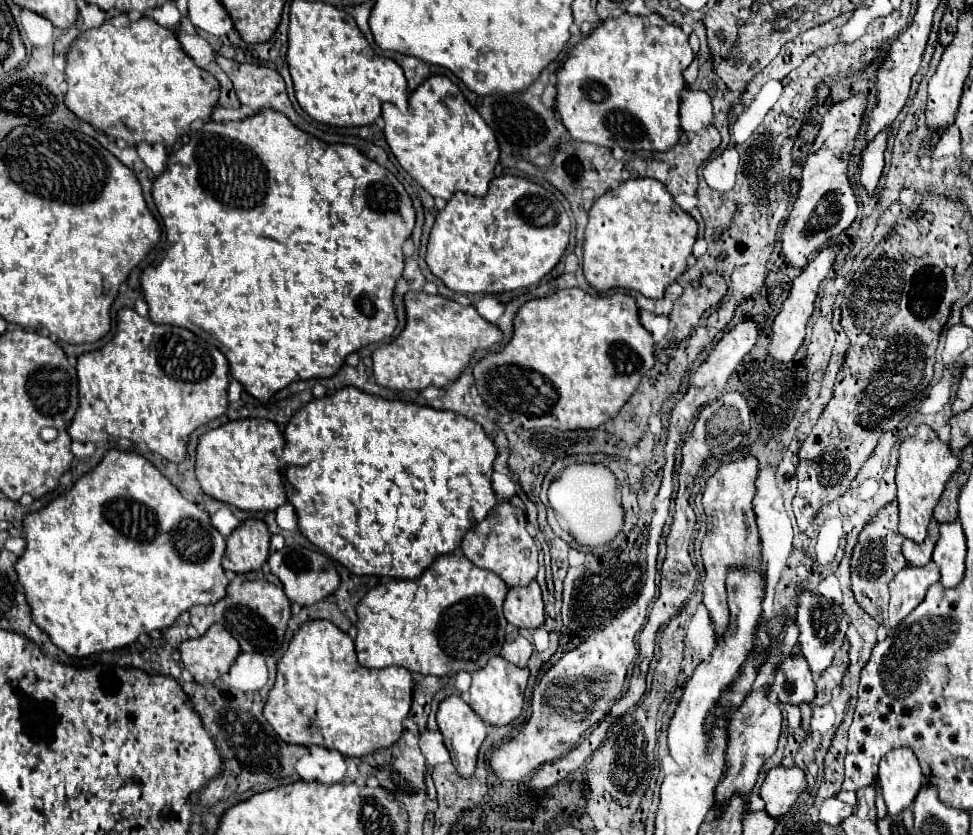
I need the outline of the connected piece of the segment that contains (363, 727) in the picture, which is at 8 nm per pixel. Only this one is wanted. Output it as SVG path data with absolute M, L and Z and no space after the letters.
M314 619L314 621L306 621L304 625L300 625L298 633L292 637L288 651L278 659L276 663L276 681L274 687L268 693L268 701L264 705L264 717L268 719L268 723L276 729L276 733L288 741L288 743L296 743L296 745L320 745L320 747L334 747L336 751L340 751L342 755L350 755L350 757L362 757L366 753L372 753L376 749L382 747L390 747L392 743L396 743L396 739L400 739L400 731L404 731L402 721L408 717L410 713L410 703L412 703L412 677L404 667L386 667L386 669L366 669L358 663L356 653L354 653L354 641L340 631L334 623L326 621L326 619Z

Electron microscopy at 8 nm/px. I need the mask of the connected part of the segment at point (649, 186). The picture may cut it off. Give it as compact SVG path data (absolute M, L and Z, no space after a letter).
M648 177L624 181L596 199L588 211L582 247L584 277L598 291L628 289L660 299L666 285L676 281L686 269L696 235L696 221L674 203L660 181Z

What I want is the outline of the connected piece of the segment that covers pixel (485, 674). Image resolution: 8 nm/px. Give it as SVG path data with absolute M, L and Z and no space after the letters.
M492 657L488 663L472 673L472 685L470 685L470 707L482 717L486 725L508 725L514 721L524 705L524 697L520 691L520 685L508 675L508 667L512 667L504 657Z

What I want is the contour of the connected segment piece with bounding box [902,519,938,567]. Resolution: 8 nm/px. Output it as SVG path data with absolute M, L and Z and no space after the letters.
M932 519L930 525L928 525L928 535L926 535L926 539L922 543L914 543L912 539L904 539L902 553L904 553L906 561L912 563L912 565L918 565L918 567L928 563L932 559L936 539L938 539L938 521Z

